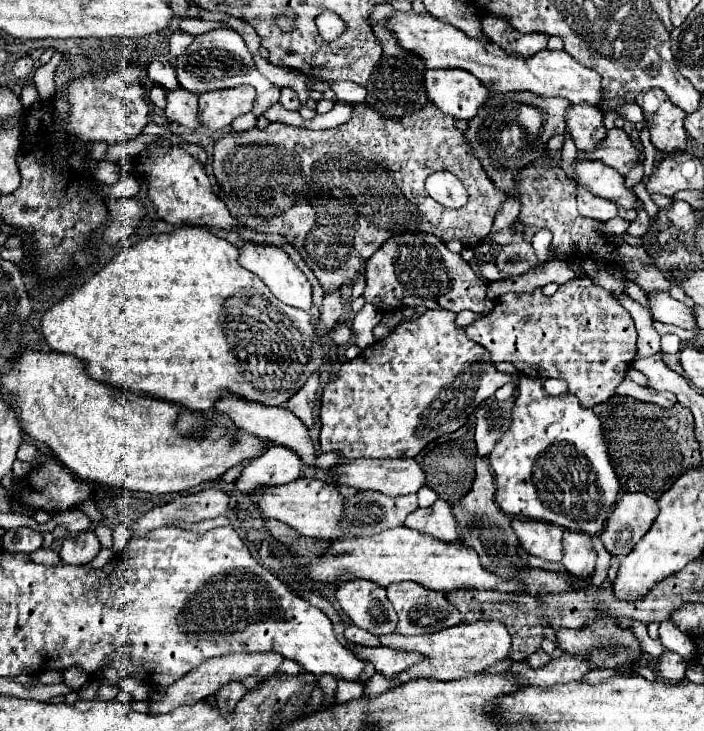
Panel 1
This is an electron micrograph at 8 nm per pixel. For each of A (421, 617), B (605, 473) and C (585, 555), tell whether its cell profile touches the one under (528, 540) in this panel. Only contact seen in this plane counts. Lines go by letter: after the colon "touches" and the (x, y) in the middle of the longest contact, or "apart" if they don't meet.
A: apart
B: touches (538, 520)
C: touches (561, 544)

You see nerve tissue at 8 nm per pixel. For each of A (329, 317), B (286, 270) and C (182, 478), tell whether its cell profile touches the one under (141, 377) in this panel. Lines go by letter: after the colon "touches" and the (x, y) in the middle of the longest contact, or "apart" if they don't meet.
A: touches (315, 332)
B: touches (266, 284)
C: touches (109, 384)

